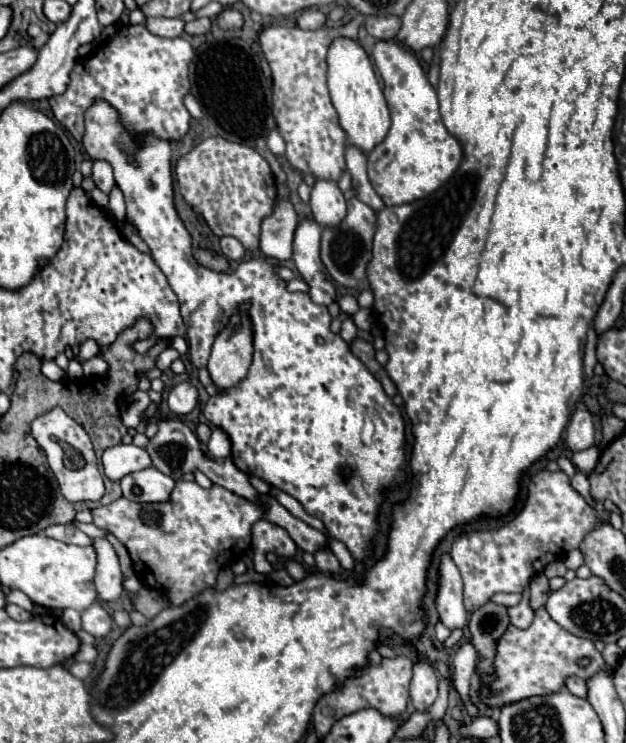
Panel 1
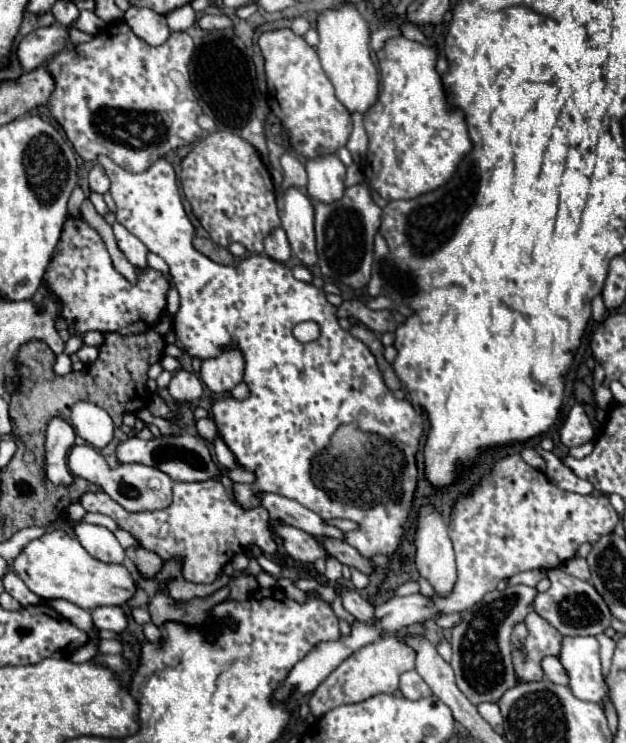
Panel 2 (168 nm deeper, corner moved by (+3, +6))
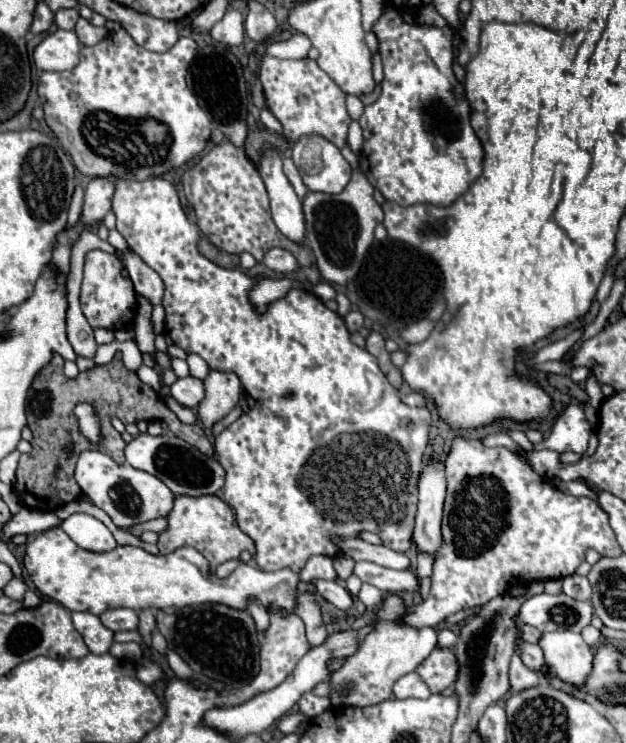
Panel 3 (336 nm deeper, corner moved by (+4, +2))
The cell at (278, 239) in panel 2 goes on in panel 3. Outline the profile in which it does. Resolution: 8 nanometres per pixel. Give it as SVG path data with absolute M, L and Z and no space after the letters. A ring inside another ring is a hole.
M272 248L268 250L268 254L264 256L262 260L270 270L278 272L278 274L290 274L290 272L296 272L298 270L298 262L296 258L288 252L288 250L282 250L282 248Z

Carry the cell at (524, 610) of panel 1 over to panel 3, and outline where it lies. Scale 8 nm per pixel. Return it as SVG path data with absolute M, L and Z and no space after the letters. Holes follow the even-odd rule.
M514 654L512 662L510 662L510 688L512 688L512 692L522 692L522 690L532 688L536 684L540 684L540 676L534 670L526 668L520 662L520 656Z

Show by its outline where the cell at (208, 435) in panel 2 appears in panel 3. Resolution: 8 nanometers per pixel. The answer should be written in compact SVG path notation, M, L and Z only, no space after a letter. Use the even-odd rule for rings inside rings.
M212 370L204 380L206 398L198 406L198 420L204 428L212 428L218 420L222 420L240 400L242 384L232 372L216 372Z

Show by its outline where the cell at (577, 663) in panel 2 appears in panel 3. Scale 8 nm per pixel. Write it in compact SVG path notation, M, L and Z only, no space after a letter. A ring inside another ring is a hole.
M570 630L544 632L538 646L560 680L580 684L588 678L592 670L592 650L580 634Z

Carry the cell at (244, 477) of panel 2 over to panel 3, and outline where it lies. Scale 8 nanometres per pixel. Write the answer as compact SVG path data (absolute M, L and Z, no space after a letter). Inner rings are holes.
M138 434L128 446L126 446L126 460L130 466L150 472L152 476L160 478L174 496L210 496L216 494L224 486L224 468L220 462L212 456L202 454L198 448L190 446L188 442L180 440L178 436L150 436L150 434Z

